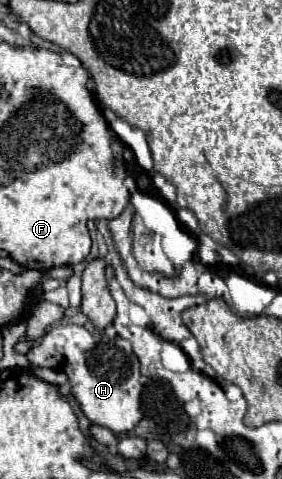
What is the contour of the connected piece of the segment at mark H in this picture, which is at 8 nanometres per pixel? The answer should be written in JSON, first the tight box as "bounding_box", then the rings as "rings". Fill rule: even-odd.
{"bounding_box":[27,324,143,434],"rings":[[[61,324],[49,328],[43,338],[27,352],[33,366],[61,370],[67,374],[73,398],[79,402],[83,414],[99,426],[115,434],[129,432],[143,418],[140,408],[139,360],[131,344],[123,338],[107,338],[105,332],[89,332],[79,324]]]}

